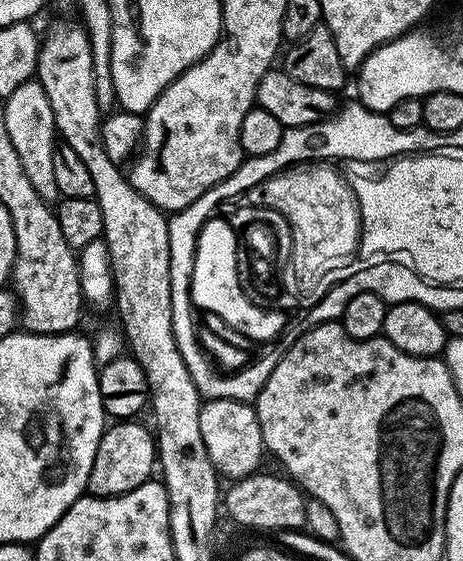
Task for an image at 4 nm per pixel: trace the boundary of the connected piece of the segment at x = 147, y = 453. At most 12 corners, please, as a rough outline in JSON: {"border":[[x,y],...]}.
{"border":[[140,422],[103,429],[87,491],[121,496],[153,479],[156,437]]}

